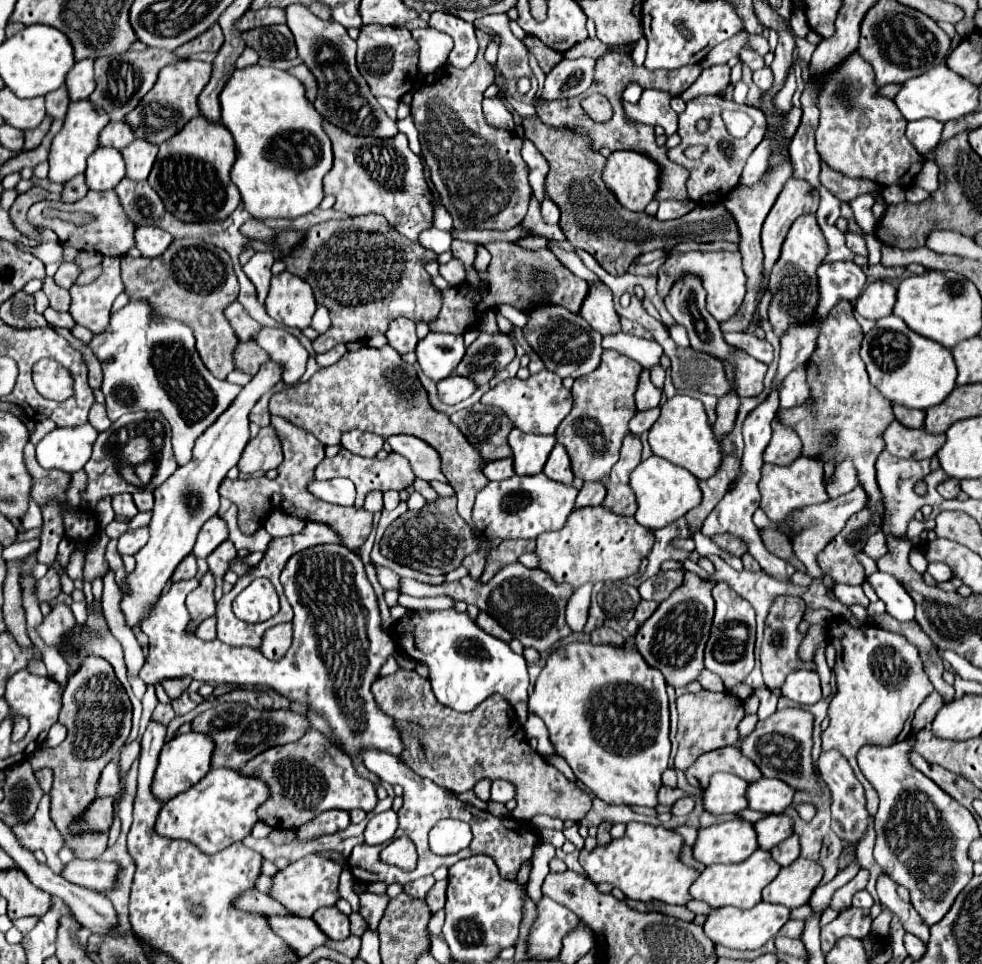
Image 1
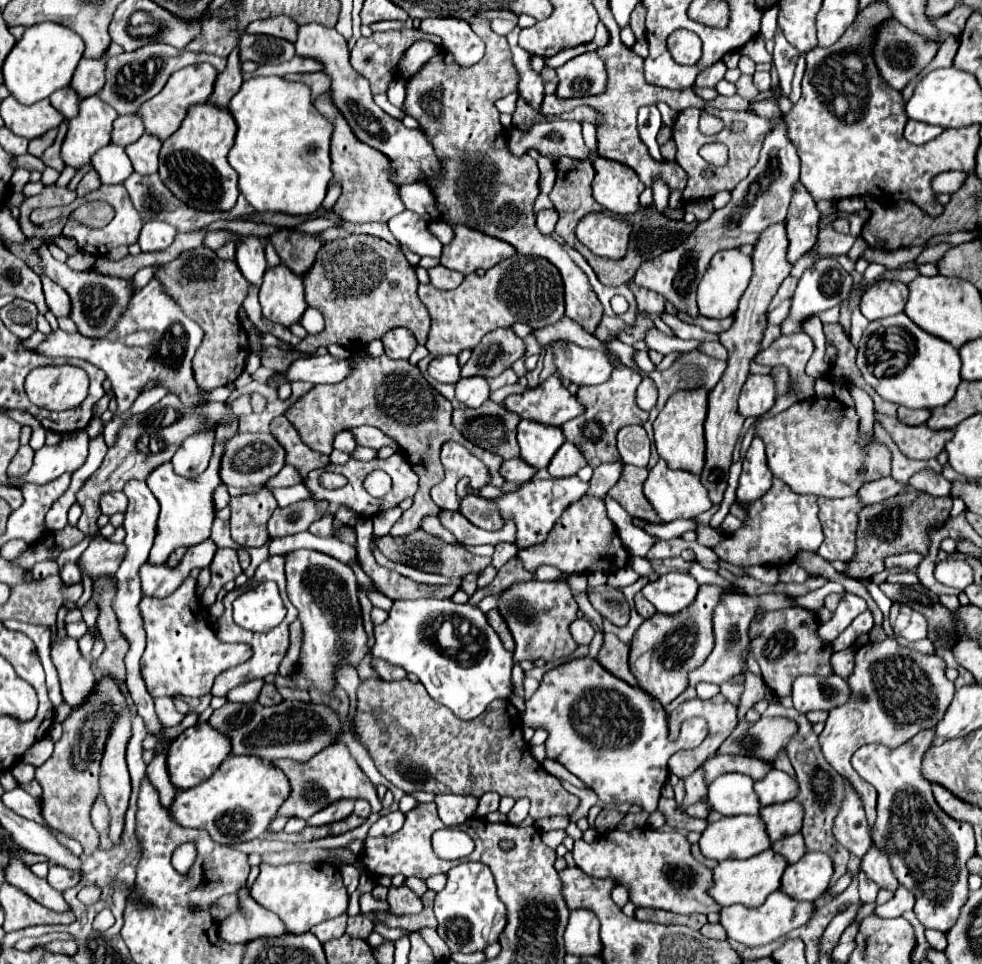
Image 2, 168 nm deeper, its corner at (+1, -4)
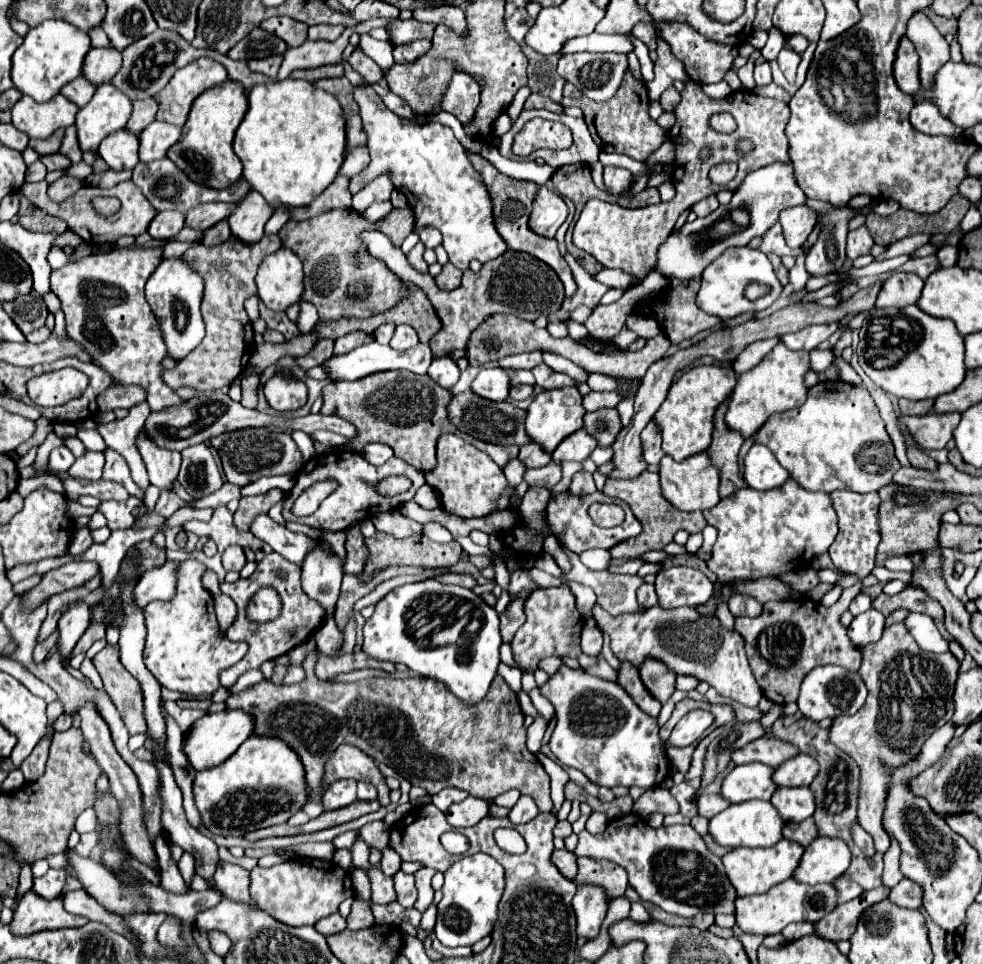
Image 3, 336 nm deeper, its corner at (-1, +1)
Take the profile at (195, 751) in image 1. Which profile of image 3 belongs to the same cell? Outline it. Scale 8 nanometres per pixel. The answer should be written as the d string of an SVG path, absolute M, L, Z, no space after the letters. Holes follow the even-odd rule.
M224 710L220 714L204 714L184 734L184 754L188 762L192 764L192 768L196 768L198 772L214 768L222 764L226 758L230 758L234 750L246 738L250 738L252 730L254 730L254 718L250 714L244 714L242 710Z

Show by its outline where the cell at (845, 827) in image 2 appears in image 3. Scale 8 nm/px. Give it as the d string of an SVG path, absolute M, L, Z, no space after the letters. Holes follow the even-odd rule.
M856 822L850 826L850 834L852 834L852 840L854 844L866 854L866 856L874 856L874 846L872 846L872 838L868 836L868 832Z

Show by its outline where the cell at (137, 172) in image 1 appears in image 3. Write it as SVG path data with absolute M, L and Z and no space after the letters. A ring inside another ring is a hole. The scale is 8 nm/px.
M152 122L144 132L138 134L140 138L140 162L154 162L166 156L166 150L176 144L180 138L180 126L168 126L166 122Z

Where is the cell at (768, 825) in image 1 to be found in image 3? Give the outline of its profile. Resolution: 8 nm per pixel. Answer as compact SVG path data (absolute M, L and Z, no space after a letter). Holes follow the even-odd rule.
M778 788L772 794L772 806L786 822L802 822L814 814L814 794L804 788Z

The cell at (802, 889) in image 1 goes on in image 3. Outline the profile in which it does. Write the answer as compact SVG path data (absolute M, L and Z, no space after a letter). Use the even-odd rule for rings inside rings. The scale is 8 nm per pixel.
M816 838L804 852L794 880L810 886L834 882L850 866L850 850L838 838Z

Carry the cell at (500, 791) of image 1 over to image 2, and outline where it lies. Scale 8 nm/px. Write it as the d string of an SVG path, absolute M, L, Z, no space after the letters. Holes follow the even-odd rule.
M486 793L478 799L478 811L474 815L476 817L486 817L488 813L498 811L498 803L500 803L500 797L496 793Z

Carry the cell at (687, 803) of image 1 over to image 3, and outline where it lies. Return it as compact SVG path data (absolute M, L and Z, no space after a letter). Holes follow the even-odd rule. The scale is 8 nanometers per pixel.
M704 794L696 800L698 804L698 814L704 818L712 818L718 812L722 812L724 808L728 808L728 802L724 802L724 798L720 798L720 794Z

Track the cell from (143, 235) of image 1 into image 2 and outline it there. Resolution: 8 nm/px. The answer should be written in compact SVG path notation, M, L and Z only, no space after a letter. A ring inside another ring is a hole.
M148 221L138 237L138 243L142 251L162 251L172 245L176 237L176 229L170 227L170 223L162 221Z

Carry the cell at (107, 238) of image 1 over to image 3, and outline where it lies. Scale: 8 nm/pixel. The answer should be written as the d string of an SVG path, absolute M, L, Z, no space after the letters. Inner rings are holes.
M42 180L42 182L24 182L22 188L20 188L20 192L22 192L34 206L38 206L40 210L44 210L46 214L50 214L50 216L60 216L62 220L66 220L66 222L68 222L68 228L70 228L74 234L78 234L86 244L96 244L96 246L100 246L100 244L116 244L116 240L118 240L120 236L124 236L124 234L138 236L138 234L146 232L150 220L156 216L156 210L152 210L152 206L148 206L148 200L144 198L144 194L140 194L140 188L134 186L132 182L120 182L120 184L116 184L114 188L108 188L108 190L96 188L96 186L82 186L74 196L70 196L68 200L64 200L64 202L60 202L60 204L52 202L52 200L46 196L46 188L48 188L48 182L44 182L44 180ZM92 196L116 196L116 198L122 202L122 208L120 208L116 214L108 216L108 218L106 218L106 216L100 216L100 214L96 214L96 212L92 210L92 206L90 206Z

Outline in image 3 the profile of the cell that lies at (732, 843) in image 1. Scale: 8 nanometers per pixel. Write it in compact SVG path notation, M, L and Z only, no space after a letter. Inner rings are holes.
M742 802L742 804L736 804L736 806L728 806L720 814L716 814L710 820L708 832L714 838L714 842L720 844L720 846L728 846L728 848L740 848L740 846L768 848L782 838L782 834L780 834L782 826L784 826L784 820L778 818L778 812L770 802Z

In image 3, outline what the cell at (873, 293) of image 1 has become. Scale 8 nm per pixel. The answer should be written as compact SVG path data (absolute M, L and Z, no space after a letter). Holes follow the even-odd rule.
M892 272L892 276L882 284L876 298L876 308L904 308L916 304L920 298L924 280L912 272Z

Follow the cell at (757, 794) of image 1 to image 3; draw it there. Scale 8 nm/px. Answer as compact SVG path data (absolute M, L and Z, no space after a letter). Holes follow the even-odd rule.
M798 754L794 758L790 758L788 762L784 762L782 766L778 766L772 774L772 780L778 788L788 786L808 786L812 782L812 778L816 776L816 762L814 758L810 758L808 754Z

